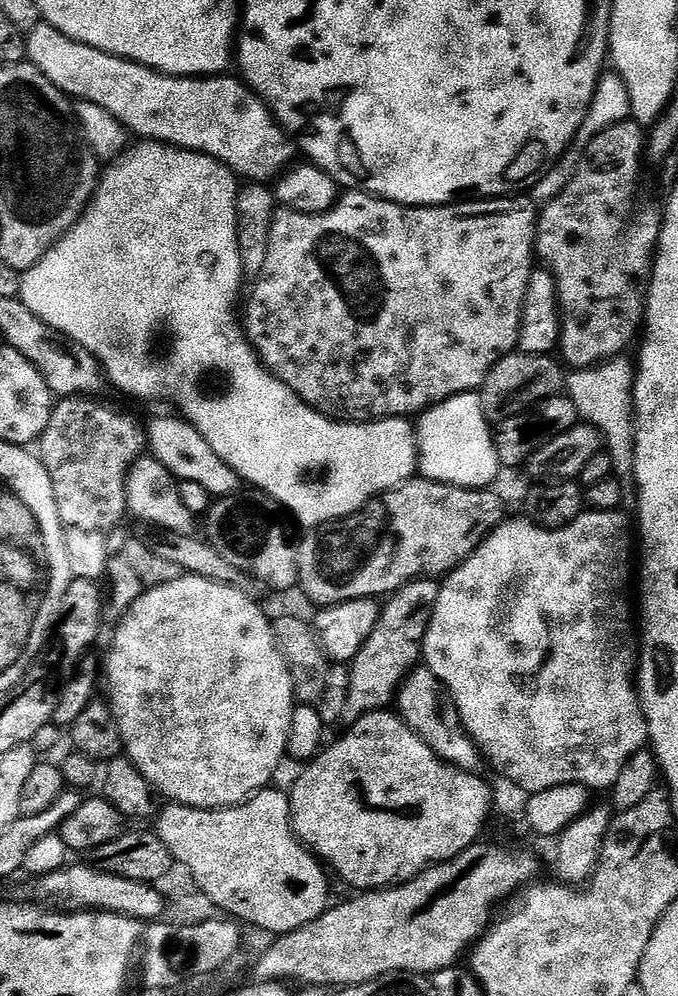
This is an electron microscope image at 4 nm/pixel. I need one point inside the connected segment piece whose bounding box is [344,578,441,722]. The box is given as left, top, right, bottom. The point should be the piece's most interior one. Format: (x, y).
(396, 646)

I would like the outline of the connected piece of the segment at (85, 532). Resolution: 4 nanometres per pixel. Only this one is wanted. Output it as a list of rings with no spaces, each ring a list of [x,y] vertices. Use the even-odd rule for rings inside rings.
[[[69,396],[61,399],[59,403],[52,409],[52,417],[46,426],[46,430],[40,435],[38,441],[38,455],[40,461],[46,466],[46,470],[50,474],[50,482],[54,486],[54,502],[58,506],[58,518],[62,526],[62,534],[66,538],[66,558],[70,558],[70,570],[73,577],[77,580],[95,580],[97,582],[103,581],[104,571],[108,565],[110,557],[106,552],[106,542],[109,535],[113,533],[116,527],[125,523],[124,516],[128,512],[128,498],[127,498],[127,482],[128,472],[137,460],[141,459],[142,453],[146,448],[146,432],[143,427],[140,428],[123,412],[120,408],[115,408],[112,404],[103,404],[102,401],[96,400],[100,398],[85,398],[83,396]]]

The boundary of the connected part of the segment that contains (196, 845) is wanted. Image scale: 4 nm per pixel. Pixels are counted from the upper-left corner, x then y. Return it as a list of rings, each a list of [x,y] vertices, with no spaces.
[[[269,786],[234,808],[187,808],[175,802],[164,807],[155,817],[156,835],[162,838],[166,850],[170,850],[173,861],[188,871],[185,873],[206,894],[206,898],[210,898],[210,902],[220,907],[221,913],[278,937],[314,922],[314,918],[321,916],[330,906],[329,873],[325,865],[297,840],[292,829],[292,801],[287,791]]]

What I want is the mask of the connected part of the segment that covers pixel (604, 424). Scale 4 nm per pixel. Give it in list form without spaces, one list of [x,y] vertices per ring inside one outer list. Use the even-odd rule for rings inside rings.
[[[628,358],[608,360],[595,368],[578,368],[566,376],[566,394],[574,402],[576,415],[585,424],[597,428],[606,451],[612,457],[615,475],[621,481],[632,480],[634,458],[634,409],[632,387],[636,384],[636,369]]]

